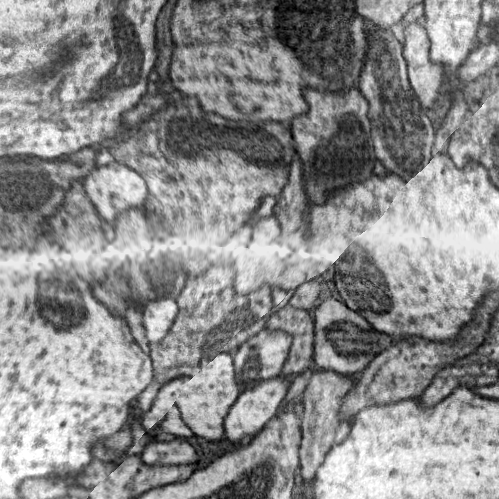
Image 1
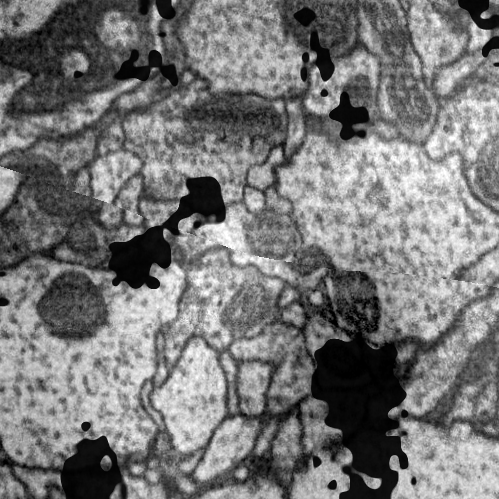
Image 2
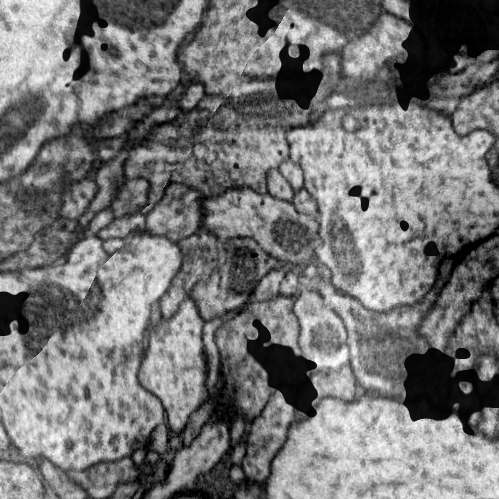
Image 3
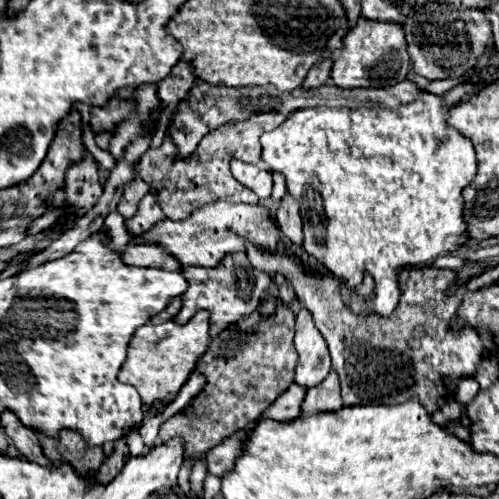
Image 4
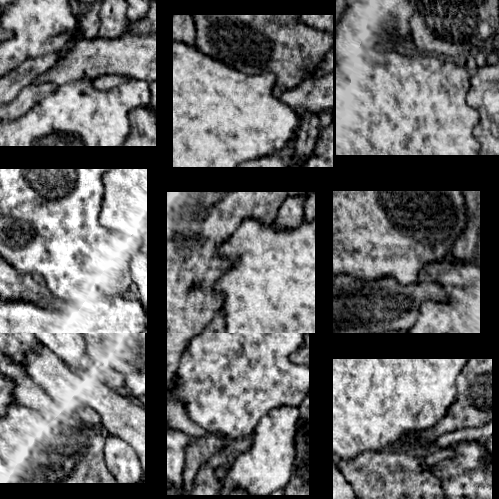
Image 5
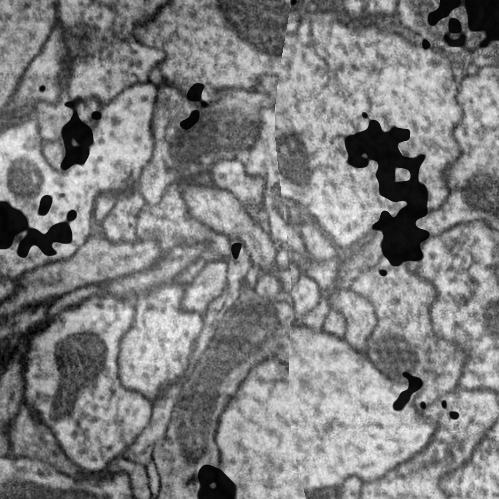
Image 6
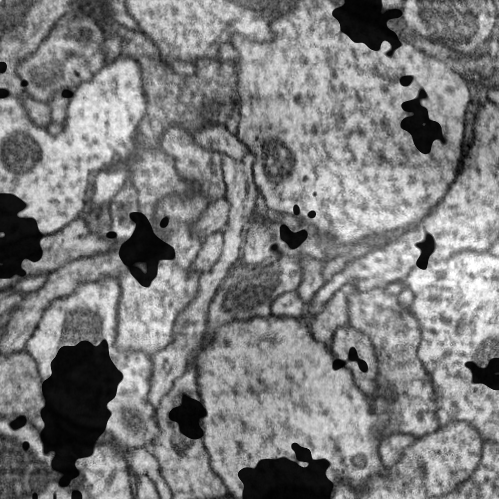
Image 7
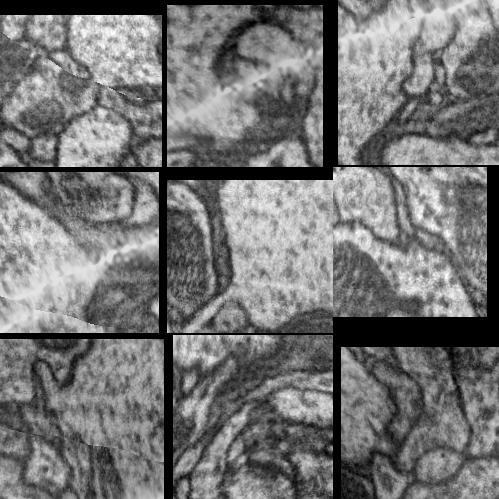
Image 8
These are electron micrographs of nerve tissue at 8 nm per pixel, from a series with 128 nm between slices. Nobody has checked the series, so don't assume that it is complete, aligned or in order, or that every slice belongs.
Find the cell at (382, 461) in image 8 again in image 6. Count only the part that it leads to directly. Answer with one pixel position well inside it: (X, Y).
(350, 492)

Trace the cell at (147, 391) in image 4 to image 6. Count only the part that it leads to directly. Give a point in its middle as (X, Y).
(154, 354)

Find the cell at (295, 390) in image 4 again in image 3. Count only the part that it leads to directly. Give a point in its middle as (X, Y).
(267, 434)

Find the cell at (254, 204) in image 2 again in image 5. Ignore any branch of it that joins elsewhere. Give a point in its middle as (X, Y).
(68, 344)

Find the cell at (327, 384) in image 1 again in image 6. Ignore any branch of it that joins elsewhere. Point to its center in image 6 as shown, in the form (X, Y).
(334, 325)

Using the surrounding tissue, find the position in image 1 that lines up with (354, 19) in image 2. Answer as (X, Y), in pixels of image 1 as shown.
(340, 33)

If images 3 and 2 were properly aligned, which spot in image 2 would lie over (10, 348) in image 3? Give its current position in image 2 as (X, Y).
(30, 343)

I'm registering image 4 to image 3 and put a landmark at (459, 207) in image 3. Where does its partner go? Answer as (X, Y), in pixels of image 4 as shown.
(441, 231)

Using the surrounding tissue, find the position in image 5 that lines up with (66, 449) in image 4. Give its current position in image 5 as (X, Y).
(32, 303)

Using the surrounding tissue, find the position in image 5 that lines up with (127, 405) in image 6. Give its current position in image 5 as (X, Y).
(101, 230)

